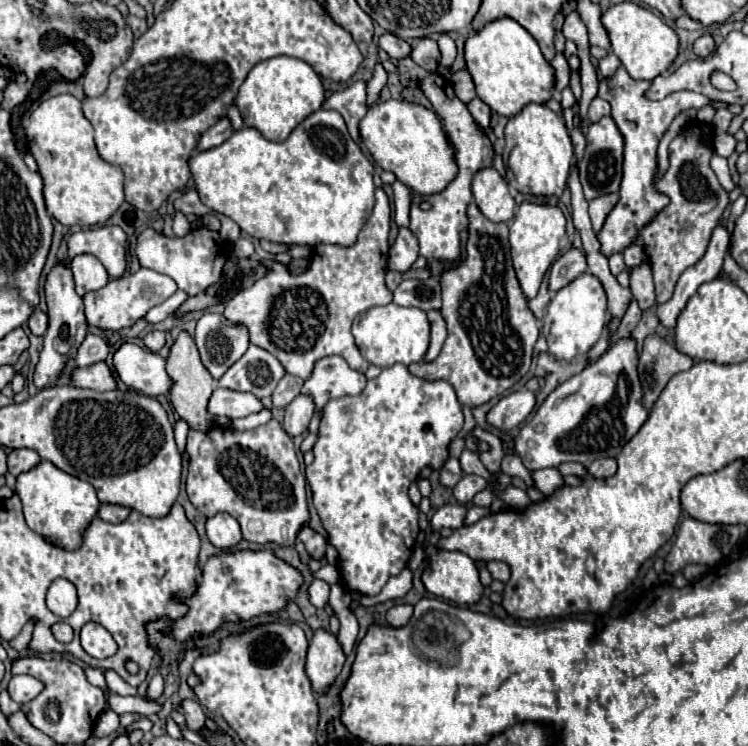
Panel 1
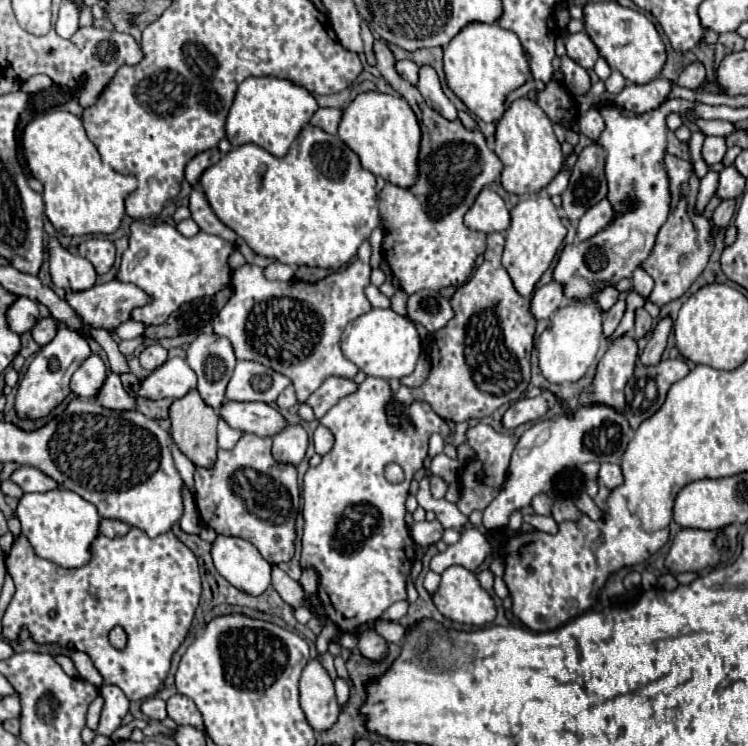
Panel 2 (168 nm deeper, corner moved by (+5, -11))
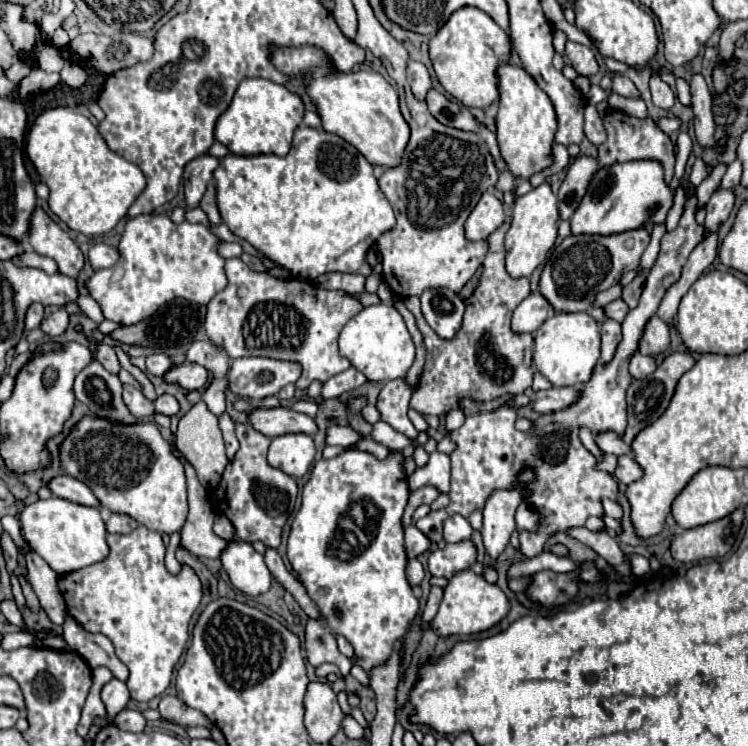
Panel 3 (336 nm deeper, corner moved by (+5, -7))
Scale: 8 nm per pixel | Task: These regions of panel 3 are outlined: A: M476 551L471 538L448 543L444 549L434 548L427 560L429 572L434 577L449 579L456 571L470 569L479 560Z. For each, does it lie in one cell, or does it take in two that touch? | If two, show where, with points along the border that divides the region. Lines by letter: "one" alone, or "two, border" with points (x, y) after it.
A: one

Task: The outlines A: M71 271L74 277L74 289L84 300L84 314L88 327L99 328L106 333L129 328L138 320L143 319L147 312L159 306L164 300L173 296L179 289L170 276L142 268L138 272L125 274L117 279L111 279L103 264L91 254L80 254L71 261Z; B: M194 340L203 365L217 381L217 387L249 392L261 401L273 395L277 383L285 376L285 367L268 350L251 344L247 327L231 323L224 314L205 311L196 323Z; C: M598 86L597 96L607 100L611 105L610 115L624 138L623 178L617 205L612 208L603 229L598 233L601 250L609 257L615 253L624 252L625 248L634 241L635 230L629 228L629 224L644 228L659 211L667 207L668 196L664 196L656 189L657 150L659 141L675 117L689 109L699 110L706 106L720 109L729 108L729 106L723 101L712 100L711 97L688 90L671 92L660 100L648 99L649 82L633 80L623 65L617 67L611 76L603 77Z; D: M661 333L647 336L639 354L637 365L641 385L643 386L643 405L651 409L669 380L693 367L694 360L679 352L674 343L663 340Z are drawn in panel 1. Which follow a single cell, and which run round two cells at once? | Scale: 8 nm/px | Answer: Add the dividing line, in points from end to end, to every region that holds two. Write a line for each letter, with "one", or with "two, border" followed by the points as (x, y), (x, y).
A: two, border (110, 278), (98, 289), (87, 291), (81, 296)
B: two, border (251, 344), (234, 362), (217, 380)
C: one
D: one

